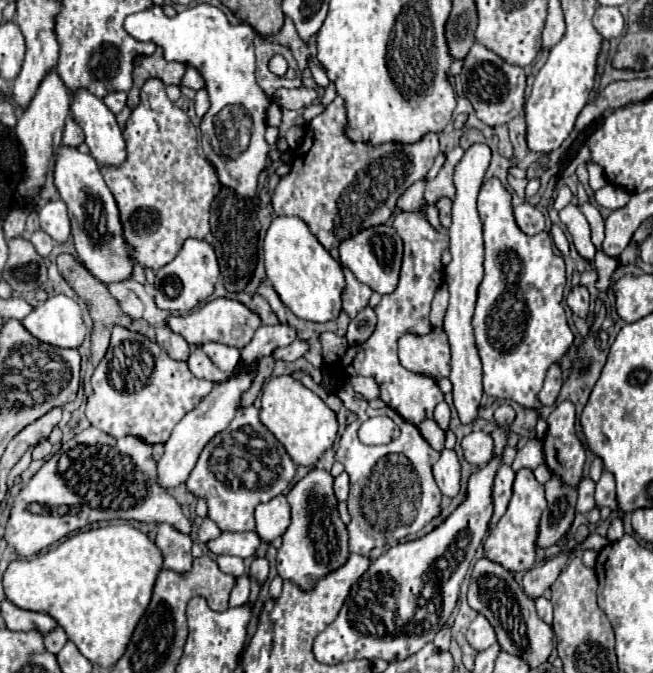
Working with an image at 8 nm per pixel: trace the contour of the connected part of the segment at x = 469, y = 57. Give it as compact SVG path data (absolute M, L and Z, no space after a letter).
M476 42L466 54L460 80L464 82L464 96L472 102L478 118L486 126L506 124L524 108L524 88L526 88L524 68L508 64L504 58L500 58L480 42Z

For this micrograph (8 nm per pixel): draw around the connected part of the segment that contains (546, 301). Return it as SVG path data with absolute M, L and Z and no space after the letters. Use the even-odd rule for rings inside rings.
M490 178L482 184L478 194L478 212L484 228L484 278L478 286L478 302L474 312L474 334L480 360L484 366L484 394L494 398L508 398L516 404L540 410L538 392L544 376L552 364L560 364L564 354L574 344L574 334L566 322L562 308L562 294L566 286L566 272L562 256L554 254L552 240L546 232L534 236L524 234L512 214L512 196L498 178Z

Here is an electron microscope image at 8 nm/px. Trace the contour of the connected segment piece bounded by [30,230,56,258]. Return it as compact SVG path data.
M42 230L34 232L32 238L30 238L30 242L32 242L32 246L36 248L36 252L38 252L40 256L44 256L44 258L50 254L50 250L52 250L54 244L56 244L56 242L54 242L46 232L42 232Z

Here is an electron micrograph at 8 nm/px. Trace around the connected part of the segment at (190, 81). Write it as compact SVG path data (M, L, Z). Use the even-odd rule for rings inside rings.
M188 66L181 84L193 90L199 90L204 87L204 79L198 70Z

